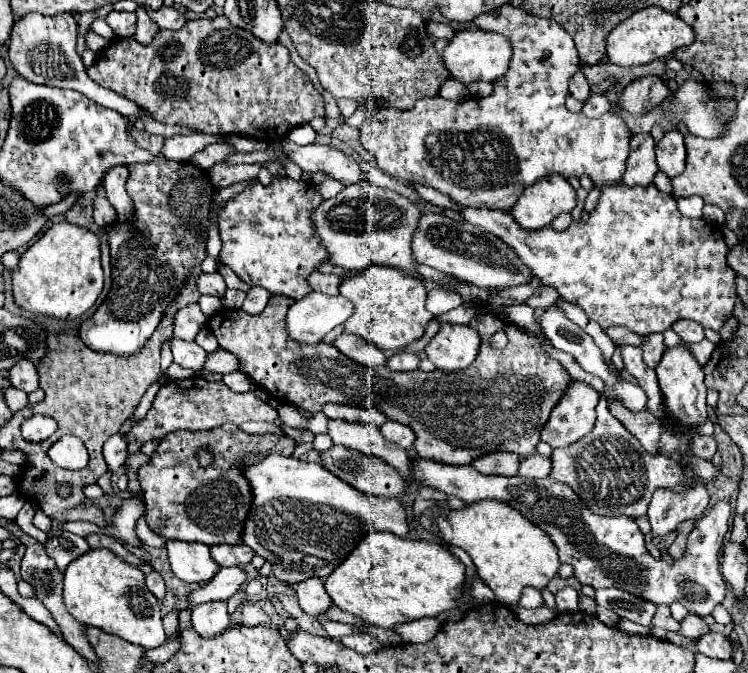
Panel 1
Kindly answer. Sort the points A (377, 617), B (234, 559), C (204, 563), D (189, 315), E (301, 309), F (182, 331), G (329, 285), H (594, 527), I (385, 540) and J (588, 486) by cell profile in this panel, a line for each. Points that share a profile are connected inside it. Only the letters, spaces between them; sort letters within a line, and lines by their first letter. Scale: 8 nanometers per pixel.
A I
B
C
D F
E
G
H
J

